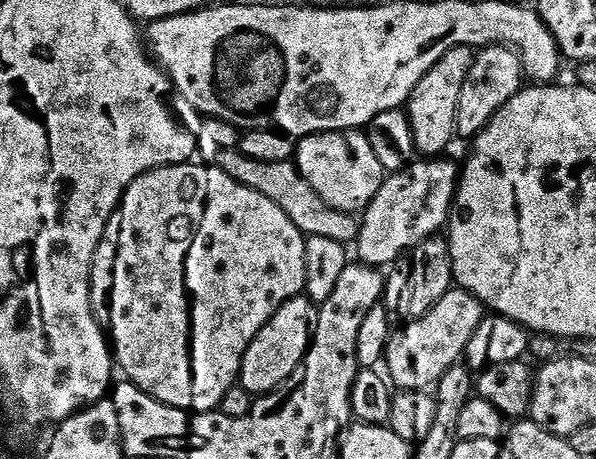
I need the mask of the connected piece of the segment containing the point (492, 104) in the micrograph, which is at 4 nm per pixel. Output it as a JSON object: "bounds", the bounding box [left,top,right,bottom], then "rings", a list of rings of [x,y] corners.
{"bounds":[455,44,523,139],"rings":[[[490,44],[476,51],[475,61],[471,64],[471,72],[467,74],[467,80],[463,84],[463,92],[459,94],[459,108],[455,112],[455,124],[457,126],[455,134],[458,139],[476,139],[482,128],[495,116],[495,112],[499,112],[499,108],[503,108],[503,104],[507,104],[507,100],[511,100],[511,96],[515,96],[523,89],[522,83],[517,83],[517,74],[519,78],[519,71],[522,66],[521,55],[518,51],[507,46]]]}

